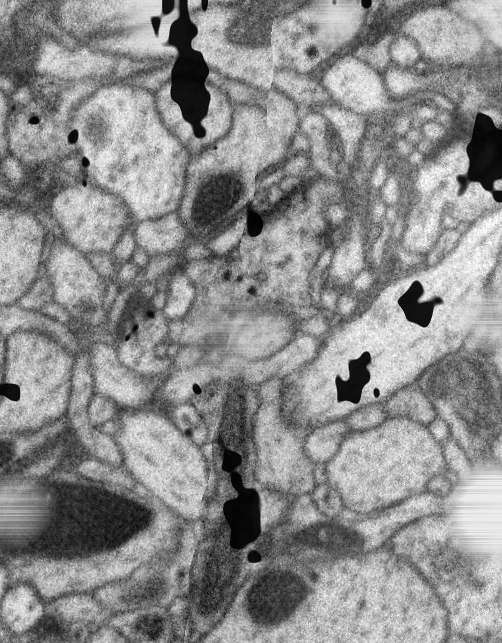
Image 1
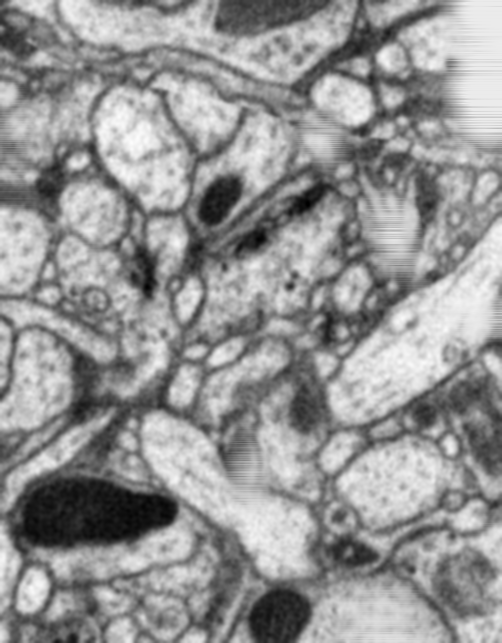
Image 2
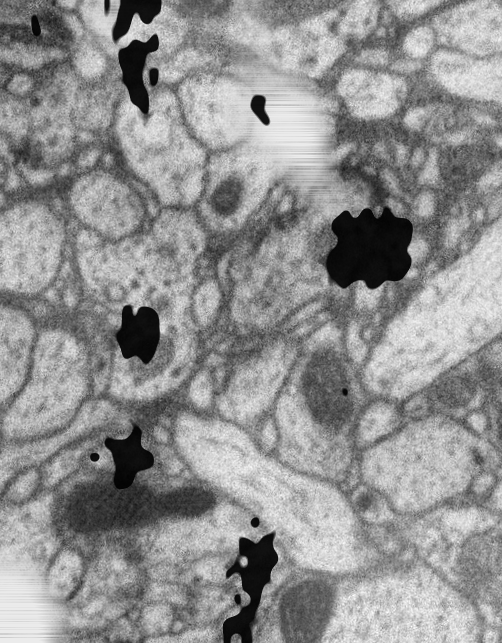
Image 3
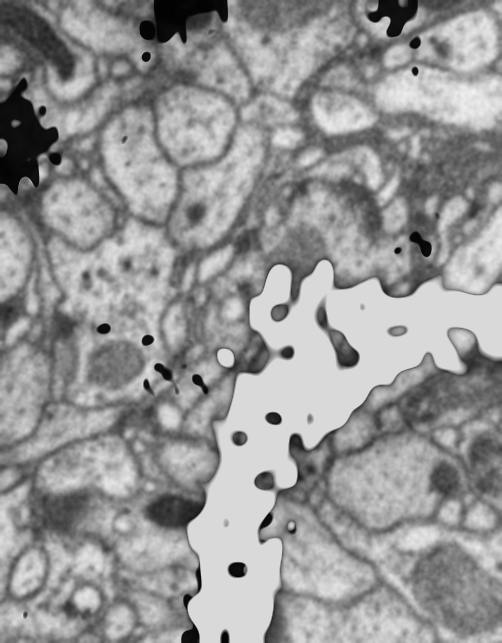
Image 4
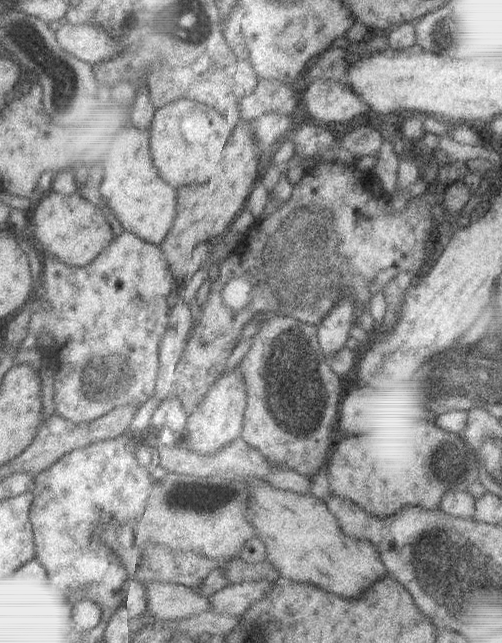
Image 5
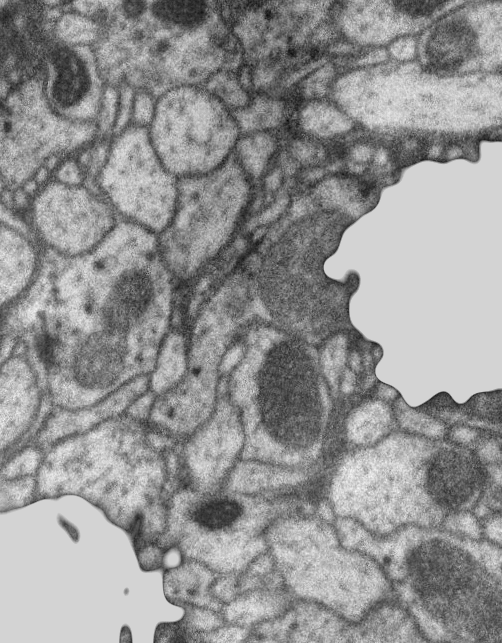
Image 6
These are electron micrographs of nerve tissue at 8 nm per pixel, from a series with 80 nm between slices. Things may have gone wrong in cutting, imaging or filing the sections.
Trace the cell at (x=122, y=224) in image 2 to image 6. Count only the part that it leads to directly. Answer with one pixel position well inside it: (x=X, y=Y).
(x=67, y=218)

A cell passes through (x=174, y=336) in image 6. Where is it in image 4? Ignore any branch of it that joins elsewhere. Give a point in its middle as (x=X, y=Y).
(x=174, y=323)

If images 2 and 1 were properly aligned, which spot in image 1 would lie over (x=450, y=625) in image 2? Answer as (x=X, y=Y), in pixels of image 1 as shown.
(x=442, y=610)

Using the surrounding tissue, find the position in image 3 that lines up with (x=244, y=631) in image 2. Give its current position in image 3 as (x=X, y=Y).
(x=275, y=617)

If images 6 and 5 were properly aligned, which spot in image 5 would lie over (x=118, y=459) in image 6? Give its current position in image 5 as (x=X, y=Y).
(x=116, y=473)

